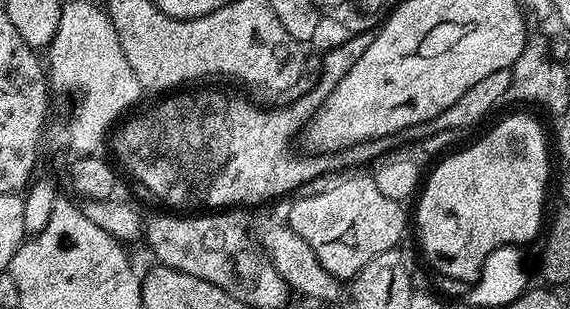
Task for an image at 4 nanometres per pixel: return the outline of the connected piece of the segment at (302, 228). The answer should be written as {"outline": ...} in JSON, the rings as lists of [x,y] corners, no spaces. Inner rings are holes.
{"outline":[[[352,173],[341,178],[335,186],[335,190],[328,190],[327,193],[320,193],[318,197],[297,198],[295,204],[288,211],[286,222],[292,228],[310,249],[314,249],[314,257],[322,261],[322,269],[330,273],[336,279],[341,281],[351,281],[355,279],[357,273],[366,269],[374,257],[382,253],[399,248],[400,238],[404,235],[404,207],[401,204],[390,201],[378,190],[375,178],[371,174],[360,175],[364,173]]]}

